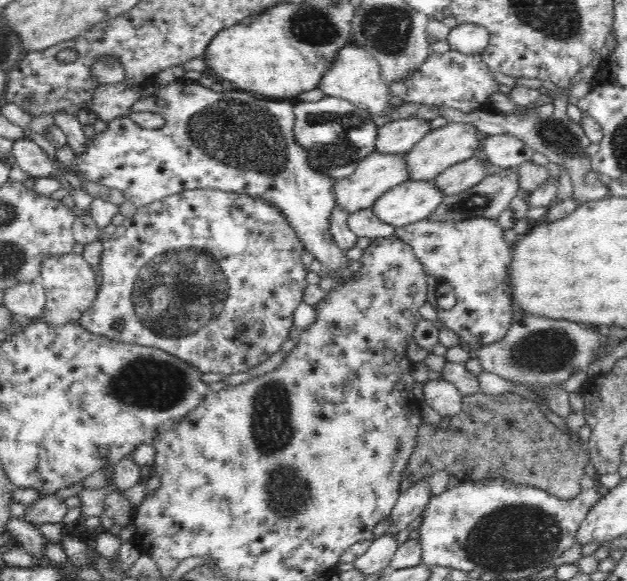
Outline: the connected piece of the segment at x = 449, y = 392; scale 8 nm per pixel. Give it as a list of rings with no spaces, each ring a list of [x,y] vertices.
[[[443,378],[427,381],[424,395],[424,403],[431,406],[441,417],[455,417],[462,412],[463,396],[451,381]]]

